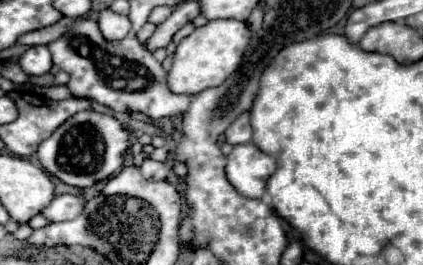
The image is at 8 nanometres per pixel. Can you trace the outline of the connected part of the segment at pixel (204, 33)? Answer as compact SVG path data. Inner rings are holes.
M212 20L186 36L174 52L174 62L168 72L168 86L176 94L198 94L206 88L220 86L240 64L252 32L238 20Z

